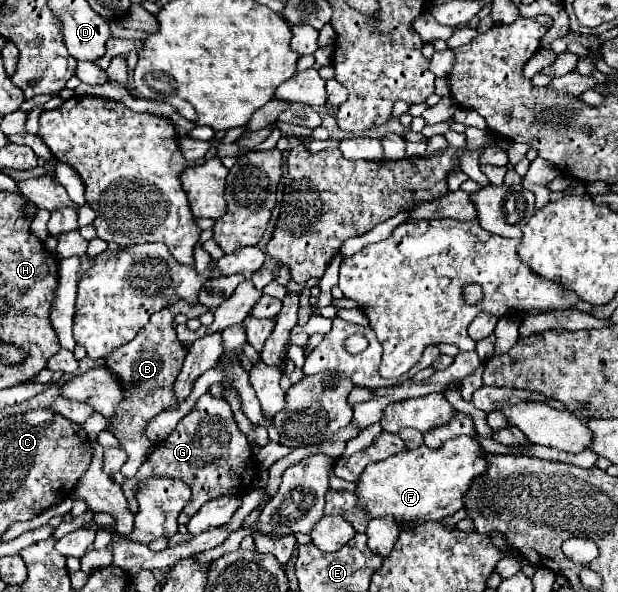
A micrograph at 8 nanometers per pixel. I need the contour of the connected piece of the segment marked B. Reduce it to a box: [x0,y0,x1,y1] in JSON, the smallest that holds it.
[106,299,208,477]

